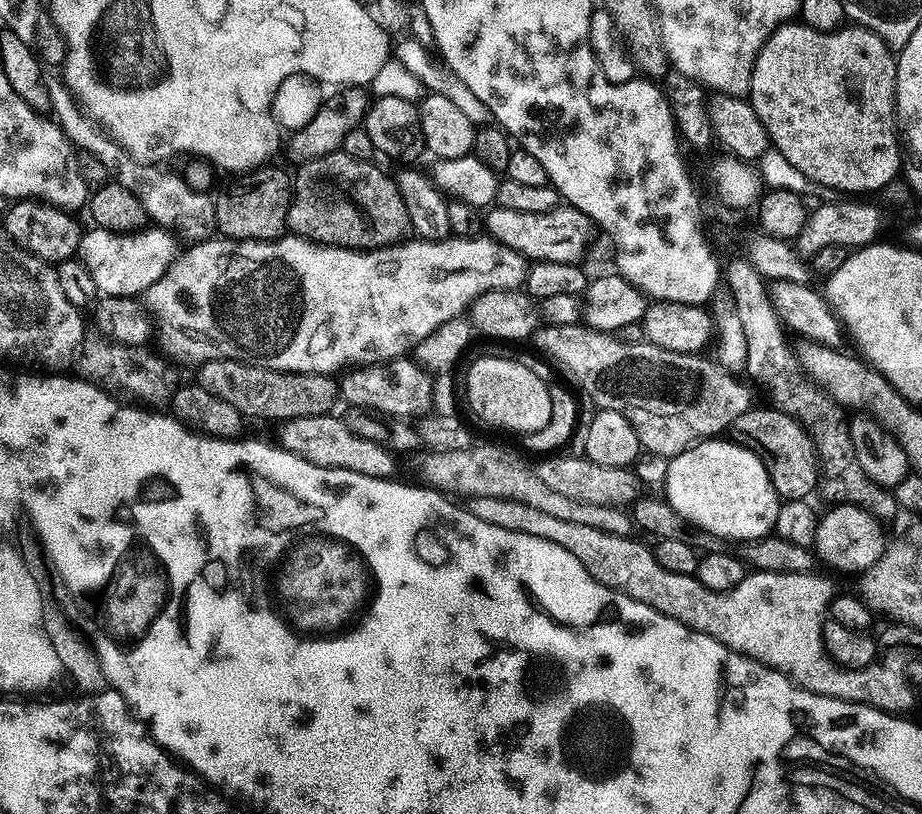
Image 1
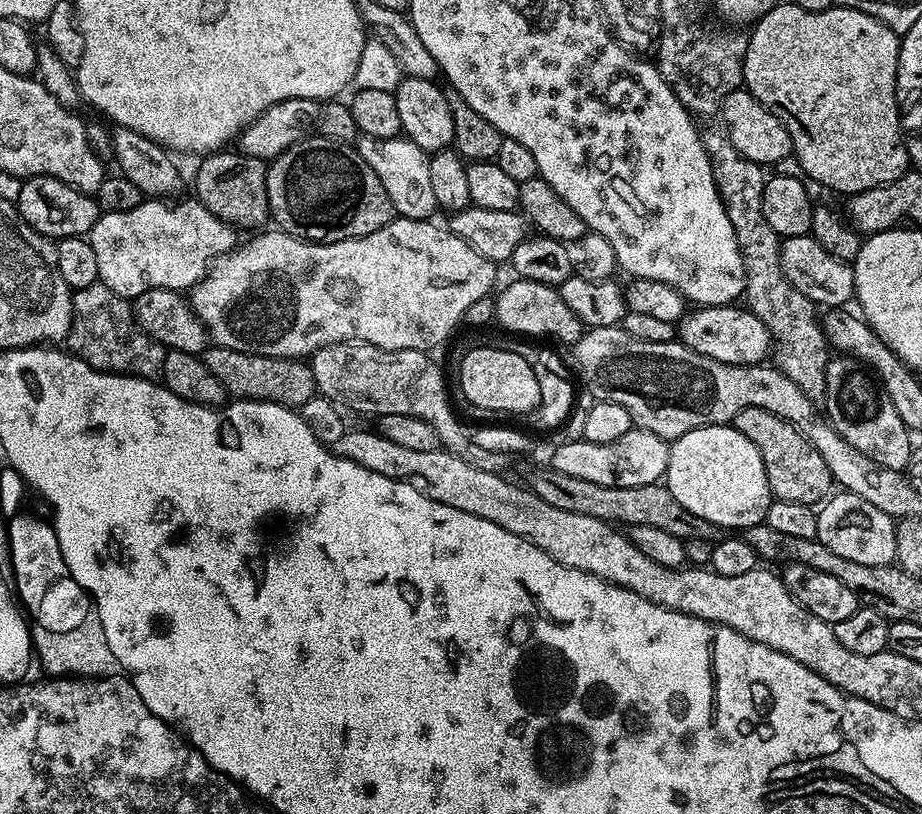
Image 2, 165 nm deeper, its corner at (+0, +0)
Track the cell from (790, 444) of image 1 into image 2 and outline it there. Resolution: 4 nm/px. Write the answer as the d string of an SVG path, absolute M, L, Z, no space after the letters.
M747 408L736 415L734 426L746 434L754 446L758 446L758 454L762 454L762 466L775 499L816 506L833 491L832 471L826 462L822 462L822 454L810 446L810 442L793 424L778 418L778 414L770 414L770 410L761 408Z

